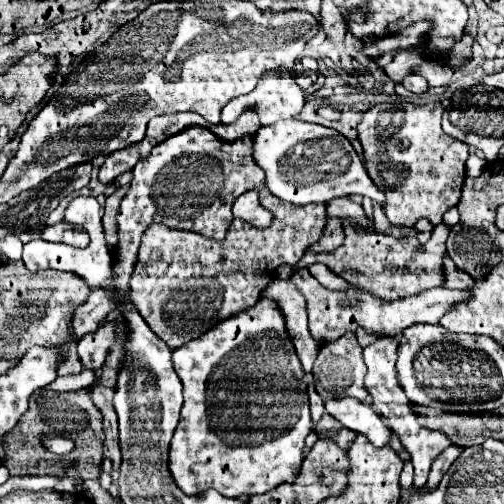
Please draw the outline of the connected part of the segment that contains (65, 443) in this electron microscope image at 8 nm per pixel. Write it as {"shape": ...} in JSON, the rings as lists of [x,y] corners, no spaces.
{"shape":[[[45,434],[43,438],[43,446],[53,452],[53,454],[69,454],[75,450],[75,442],[71,438],[63,438],[63,436],[57,436],[57,434]]]}

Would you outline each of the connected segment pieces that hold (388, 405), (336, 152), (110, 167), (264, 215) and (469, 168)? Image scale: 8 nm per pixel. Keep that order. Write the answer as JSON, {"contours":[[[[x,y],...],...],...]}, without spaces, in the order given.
{"contours":[[[[385,336],[385,338],[369,344],[367,348],[363,348],[363,358],[367,364],[365,388],[369,390],[369,394],[373,398],[373,408],[375,408],[375,412],[379,412],[381,420],[389,426],[389,430],[401,440],[401,444],[407,446],[407,450],[411,452],[411,456],[413,456],[411,462],[413,462],[413,470],[415,470],[413,484],[415,484],[415,488],[423,488],[427,482],[427,476],[429,476],[431,462],[435,460],[437,454],[441,454],[447,446],[451,446],[451,442],[441,432],[431,432],[417,424],[419,416],[411,412],[413,404],[407,400],[407,396],[403,396],[403,390],[399,390],[399,384],[395,380],[395,362],[397,362],[397,340],[395,338]]],[[[295,118],[261,126],[253,136],[253,160],[265,172],[269,192],[291,204],[329,202],[339,196],[367,196],[385,206],[385,194],[369,180],[351,142],[337,130]]],[[[133,144],[129,148],[123,148],[123,150],[117,150],[113,154],[109,154],[103,162],[103,166],[99,168],[99,182],[103,184],[109,184],[113,182],[113,178],[117,178],[119,174],[123,172],[129,172],[133,170],[133,166],[145,158],[139,150],[139,144]]],[[[249,190],[245,194],[241,194],[235,204],[233,204],[233,216],[247,220],[249,224],[255,226],[267,226],[271,224],[271,212],[267,212],[261,204],[259,204],[259,194]]],[[[474,154],[470,155],[465,162],[466,176],[475,178],[475,176],[479,176],[486,167],[487,163],[483,162],[481,158]]]]}

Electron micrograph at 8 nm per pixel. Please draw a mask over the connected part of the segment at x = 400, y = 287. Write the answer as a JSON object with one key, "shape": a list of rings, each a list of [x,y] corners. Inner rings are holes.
{"shape":[[[343,220],[341,224],[345,230],[343,246],[339,246],[333,252],[307,252],[307,256],[299,264],[277,268],[275,276],[280,279],[284,276],[287,279],[295,271],[307,268],[311,262],[323,262],[335,274],[343,276],[359,292],[369,292],[385,302],[413,296],[427,288],[443,284],[443,256],[445,256],[445,240],[451,232],[449,226],[445,224],[435,226],[431,240],[427,244],[421,244],[413,236],[393,238],[393,236],[385,236],[377,232],[367,232],[359,228],[357,224],[353,224],[351,220]]]}

